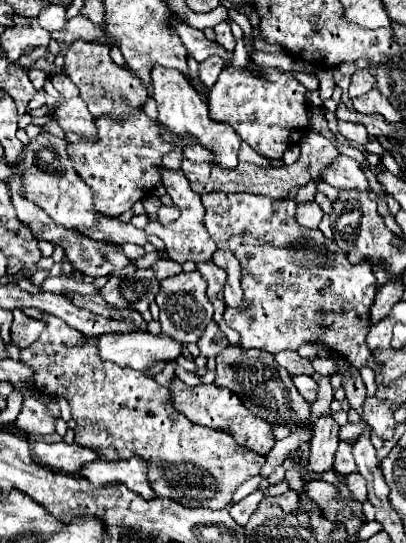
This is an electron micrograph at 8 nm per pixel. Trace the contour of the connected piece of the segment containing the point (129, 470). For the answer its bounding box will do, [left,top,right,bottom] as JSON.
[80,458,156,500]

